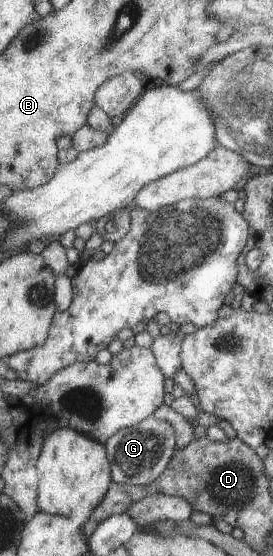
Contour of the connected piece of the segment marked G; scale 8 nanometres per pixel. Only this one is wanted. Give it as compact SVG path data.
M154 415L143 418L134 426L120 428L102 443L107 445L106 453L110 458L112 480L132 486L150 484L166 468L175 451L174 429L170 424L154 418Z

